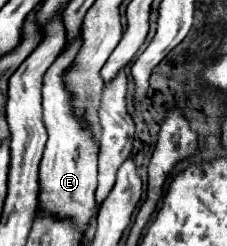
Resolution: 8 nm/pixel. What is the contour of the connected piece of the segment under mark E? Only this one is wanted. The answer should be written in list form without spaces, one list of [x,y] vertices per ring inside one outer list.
[[[82,34],[76,36],[70,46],[62,52],[62,56],[50,66],[46,72],[44,88],[42,88],[42,108],[44,108],[44,124],[48,130],[46,150],[40,162],[40,184],[42,184],[42,206],[48,214],[58,214],[64,218],[72,218],[82,230],[90,216],[94,214],[94,188],[96,188],[96,166],[100,144],[82,114],[74,108],[74,96],[66,88],[66,72],[74,64],[82,48]]]

